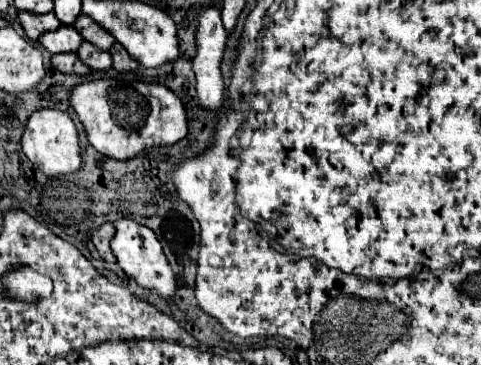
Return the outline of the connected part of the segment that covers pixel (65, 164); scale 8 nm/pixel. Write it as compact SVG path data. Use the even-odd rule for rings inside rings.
M40 109L40 111L32 113L26 123L24 135L22 135L22 151L32 161L32 165L46 175L78 173L82 167L78 129L66 111Z

